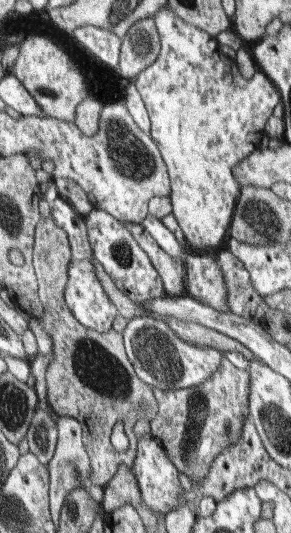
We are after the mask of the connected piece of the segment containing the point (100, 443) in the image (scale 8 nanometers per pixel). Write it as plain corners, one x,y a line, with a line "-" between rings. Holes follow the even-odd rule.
46,207
43,223
39,223
36,230
36,246
34,251
34,267
38,272
38,278
41,283
39,295
45,307
44,314
37,317
40,324
49,332
52,337
52,351
55,353
55,360
47,366
47,399
48,405
57,416
67,416
75,418
84,426
82,429
82,440
91,462
91,485
104,487
113,479
121,467
121,464
131,466
134,462
138,439
133,434
133,425
139,419
151,421
155,419
158,412
157,398
152,387
149,387
144,381
139,379
130,359
123,349
123,339
113,341
109,335
103,335
95,329
81,325
70,308
67,307
65,300
65,287
69,281
69,267
71,267
71,248
70,238
63,227
57,227
54,219
50,216
-
117,421
123,421
125,433
129,439
129,448
126,451
119,452
111,444
111,430
115,427

